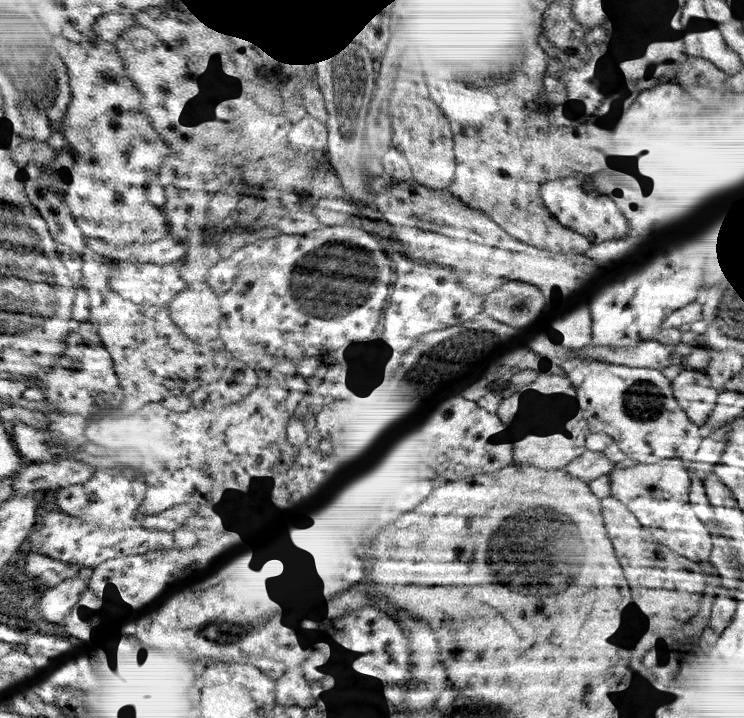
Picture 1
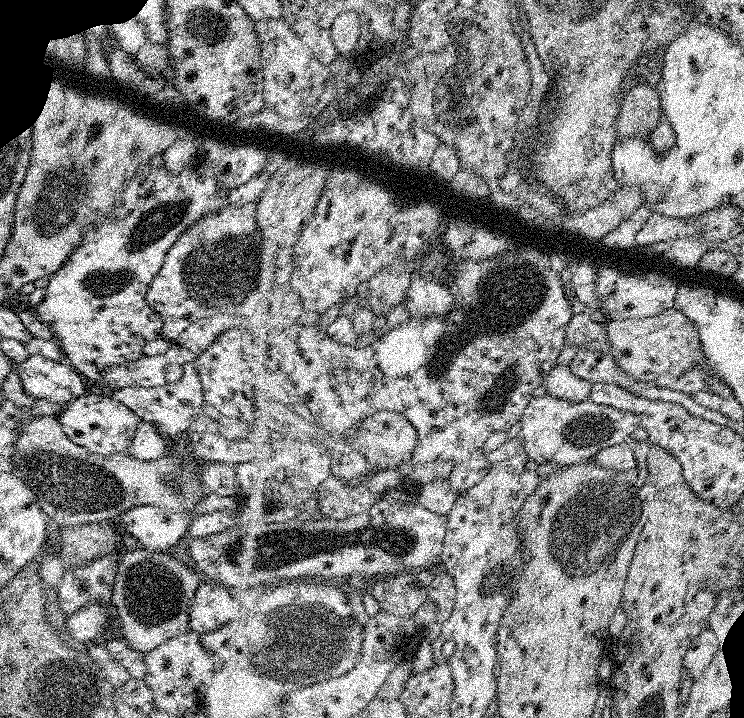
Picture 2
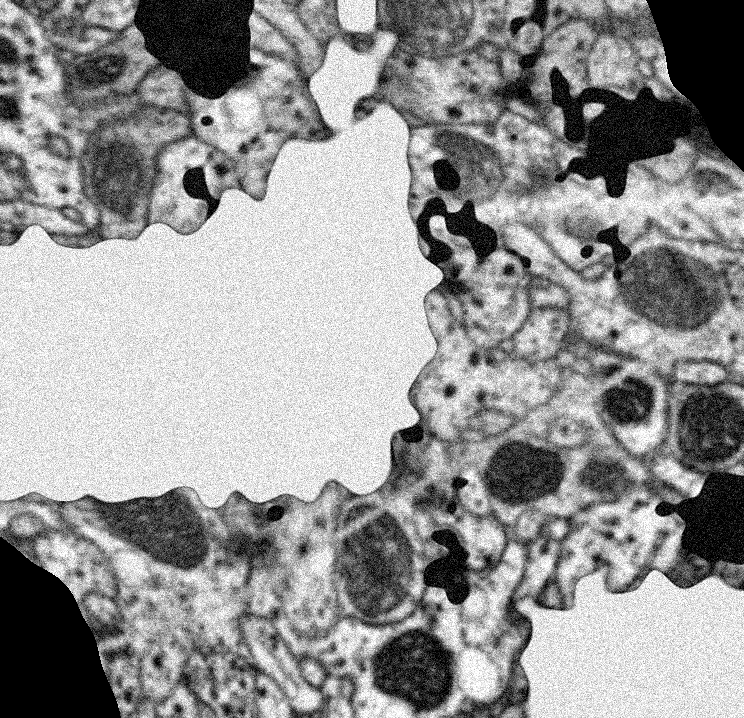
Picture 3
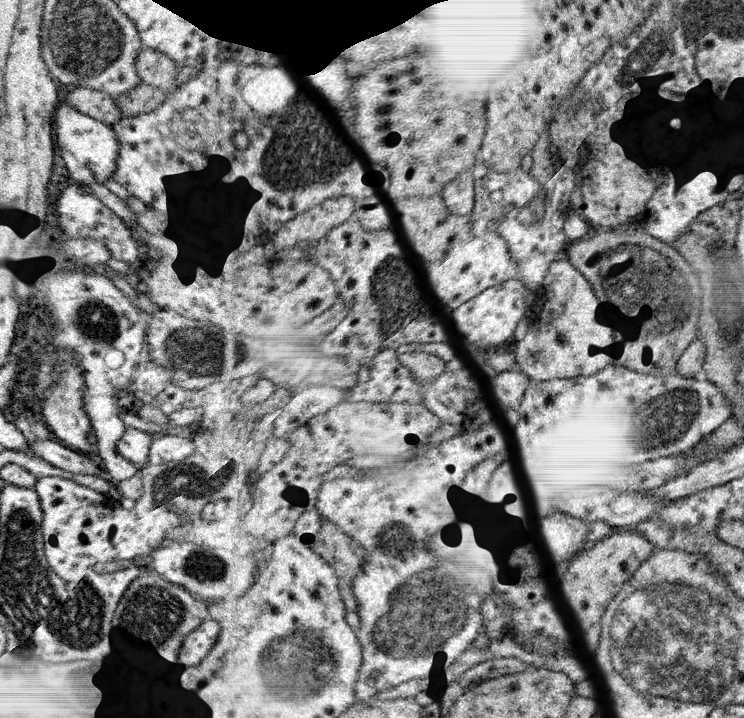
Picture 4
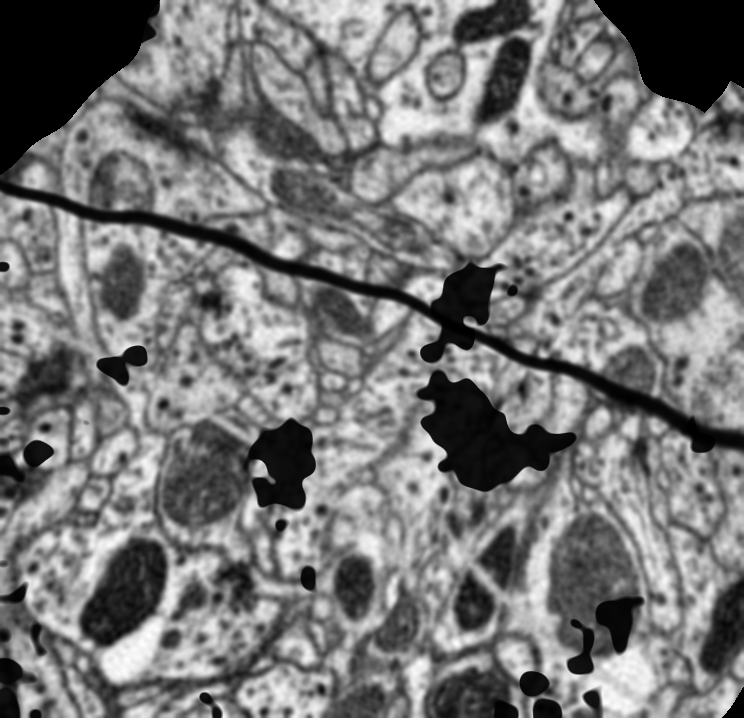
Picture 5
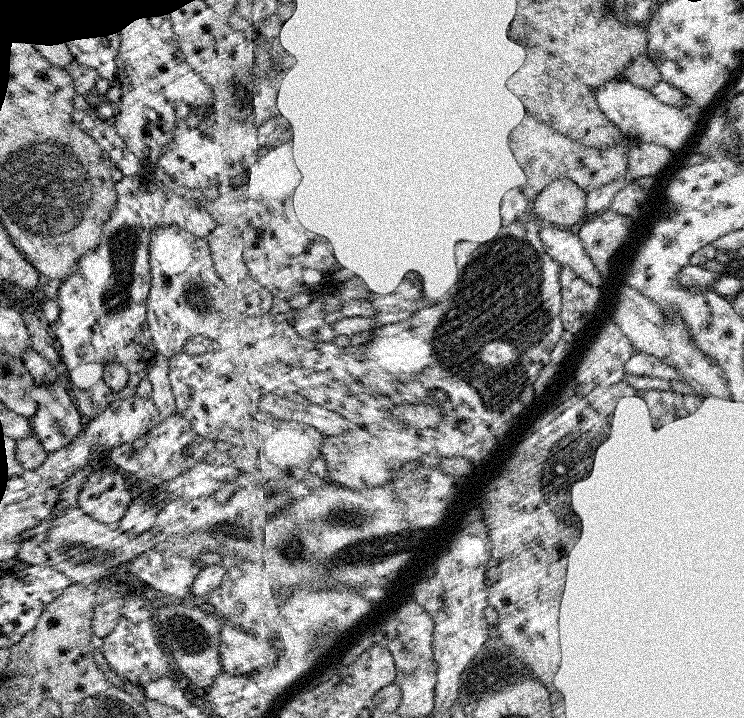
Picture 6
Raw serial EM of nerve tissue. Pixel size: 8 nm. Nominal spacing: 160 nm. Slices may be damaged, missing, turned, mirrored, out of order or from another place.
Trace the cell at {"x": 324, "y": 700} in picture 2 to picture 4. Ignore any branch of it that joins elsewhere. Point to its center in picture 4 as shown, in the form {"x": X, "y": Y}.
{"x": 420, "y": 612}

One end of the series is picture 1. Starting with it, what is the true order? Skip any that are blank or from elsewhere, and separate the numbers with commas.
1, 6, 2, 5, 3, 4

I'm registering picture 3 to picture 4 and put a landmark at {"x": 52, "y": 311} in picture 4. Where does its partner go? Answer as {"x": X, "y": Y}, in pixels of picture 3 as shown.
{"x": 408, "y": 709}

